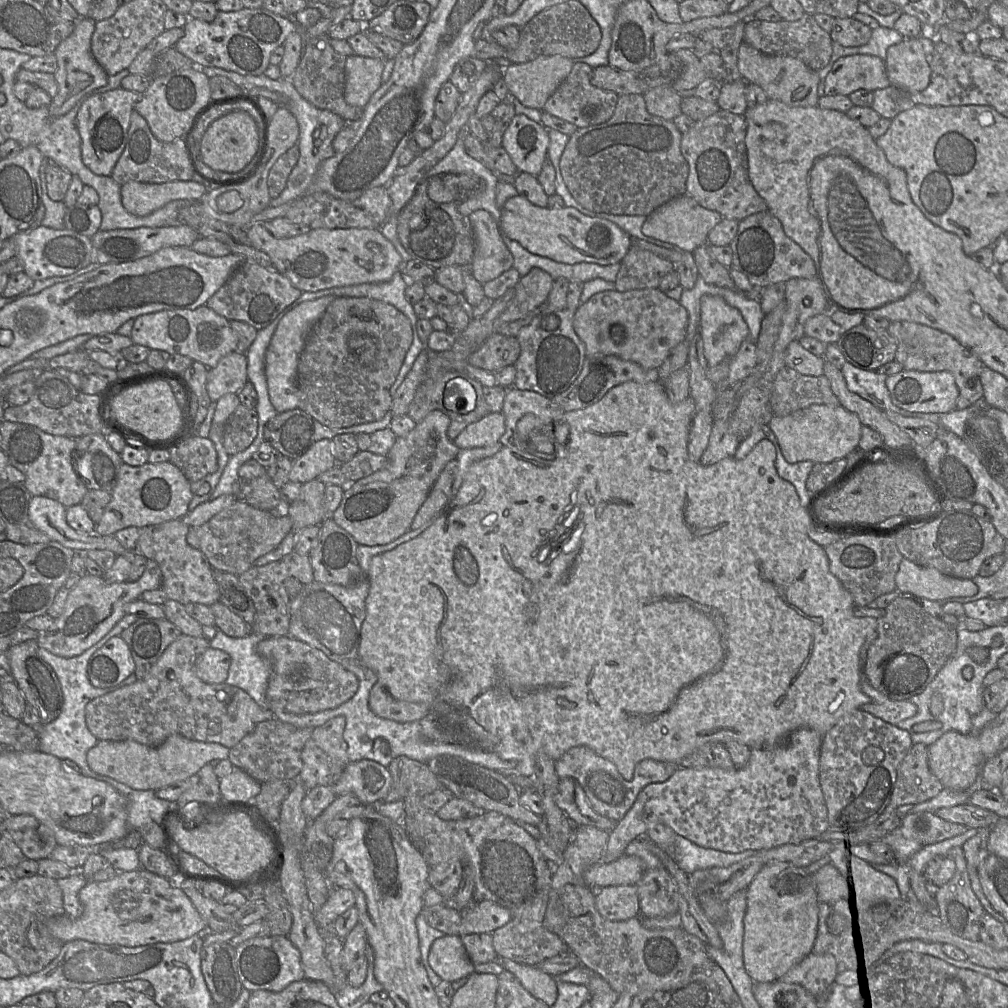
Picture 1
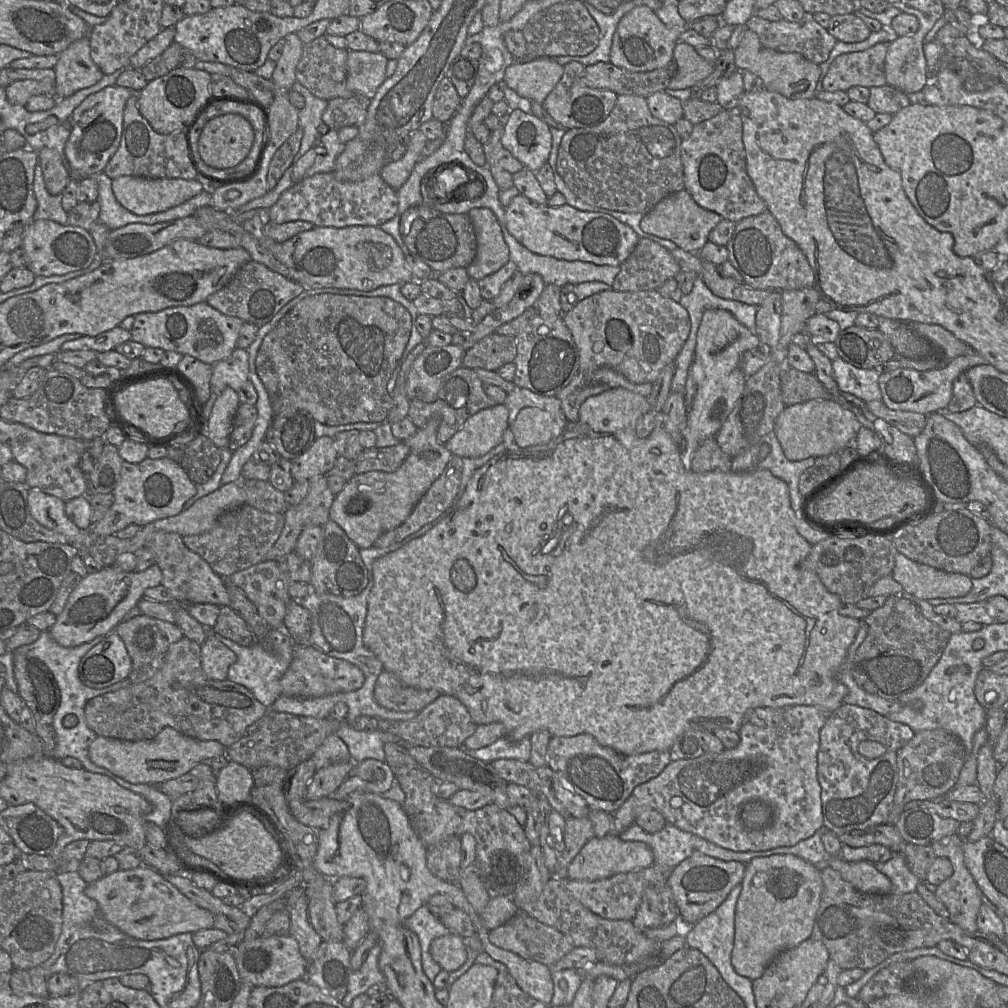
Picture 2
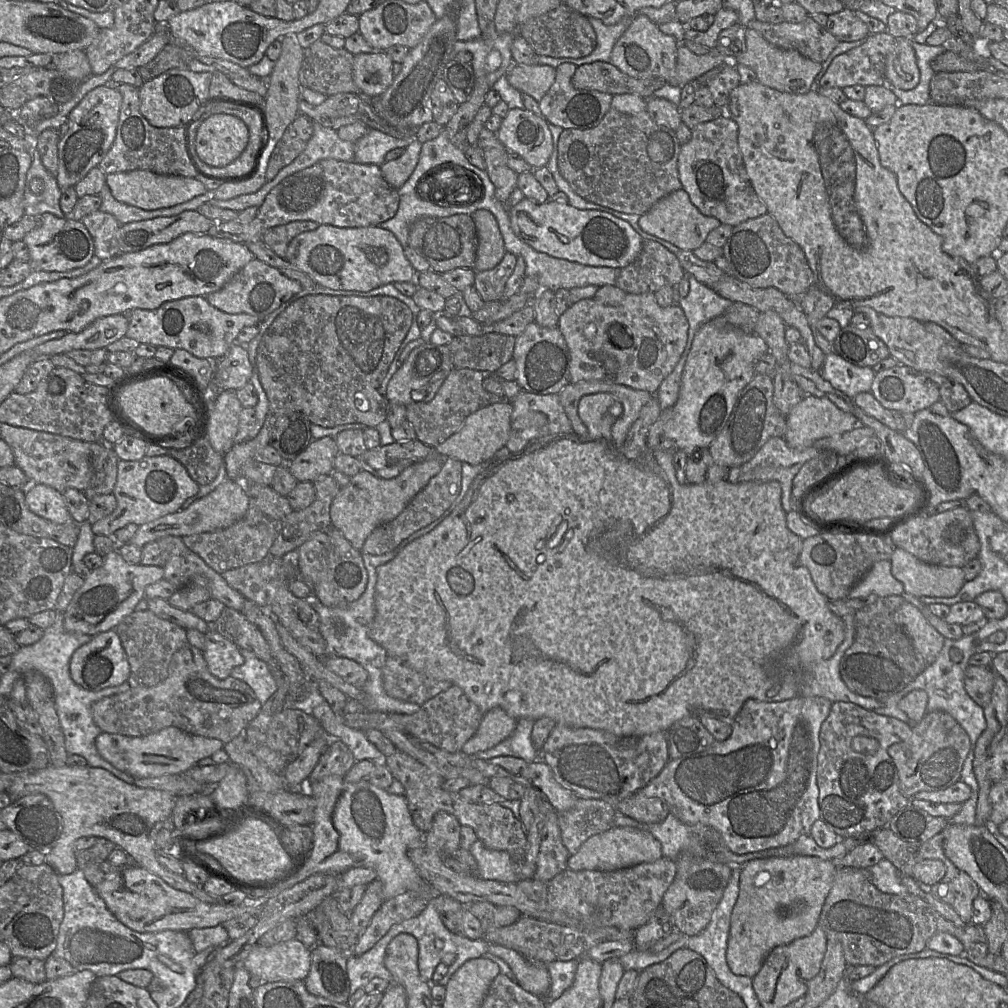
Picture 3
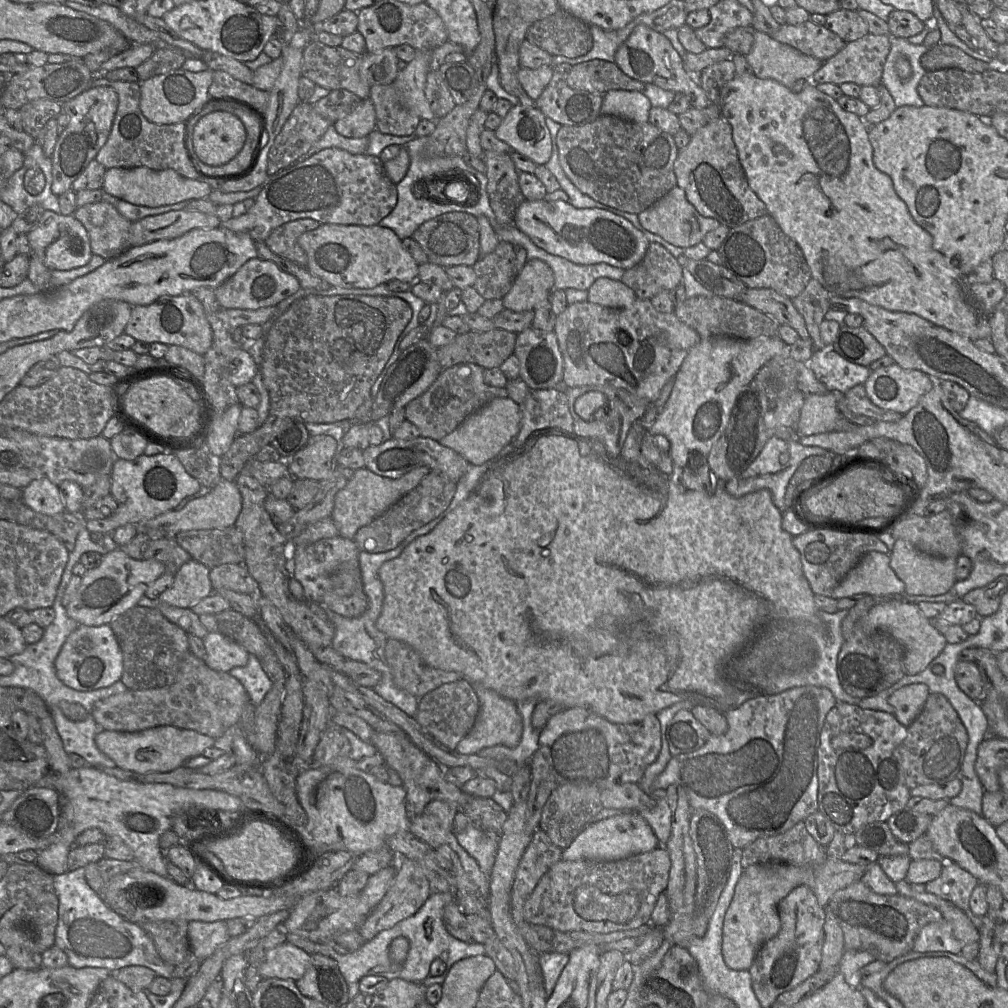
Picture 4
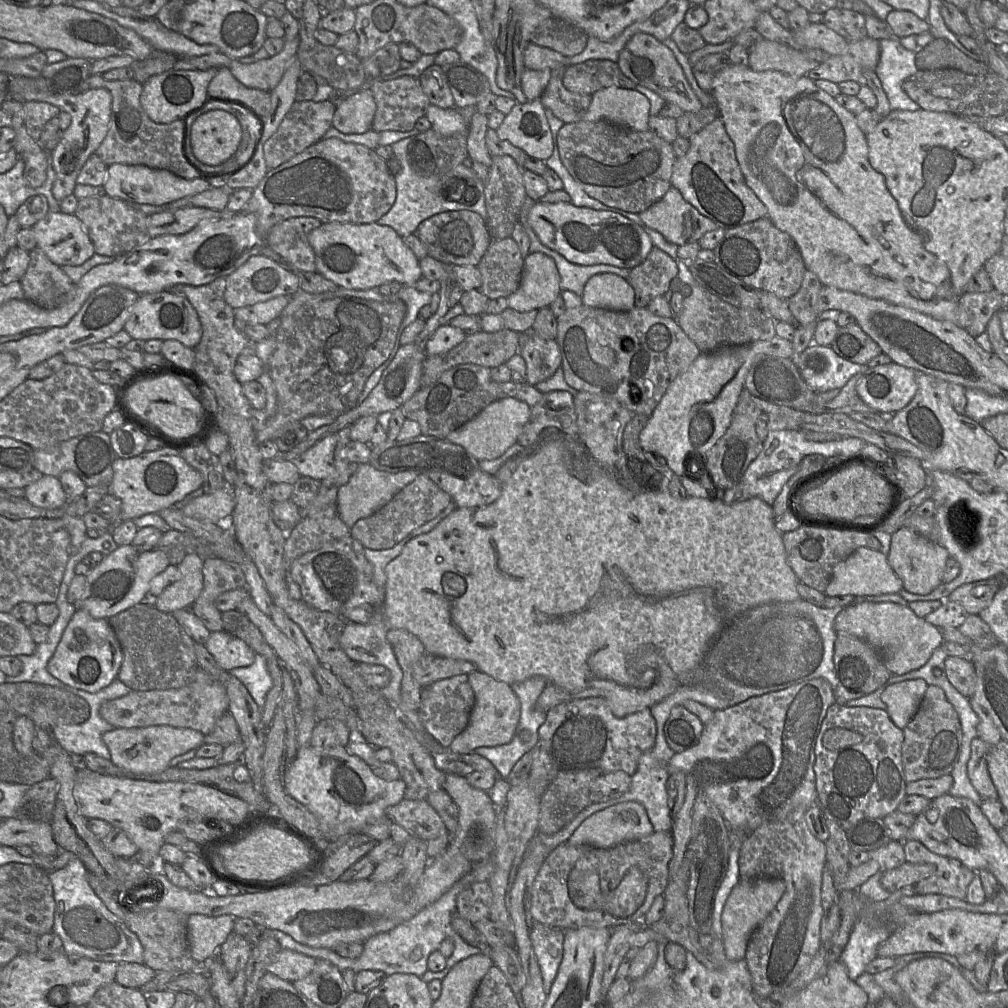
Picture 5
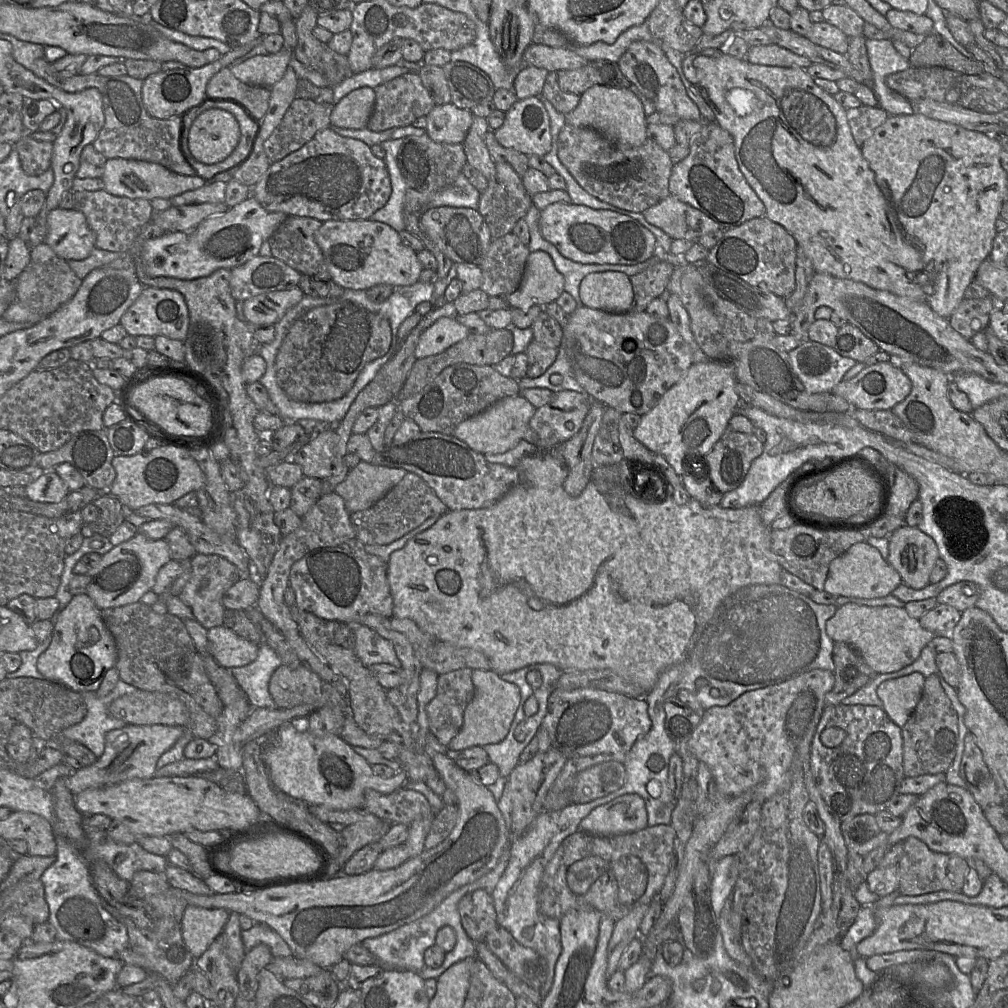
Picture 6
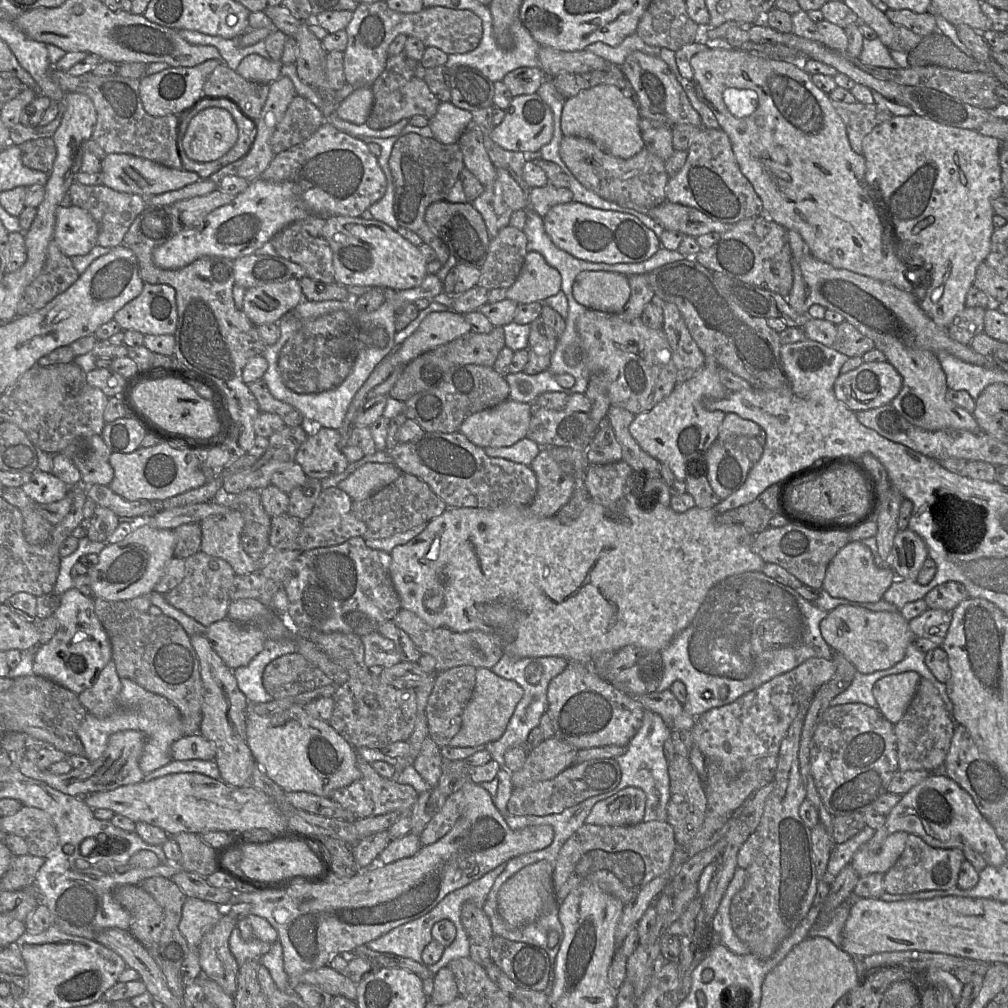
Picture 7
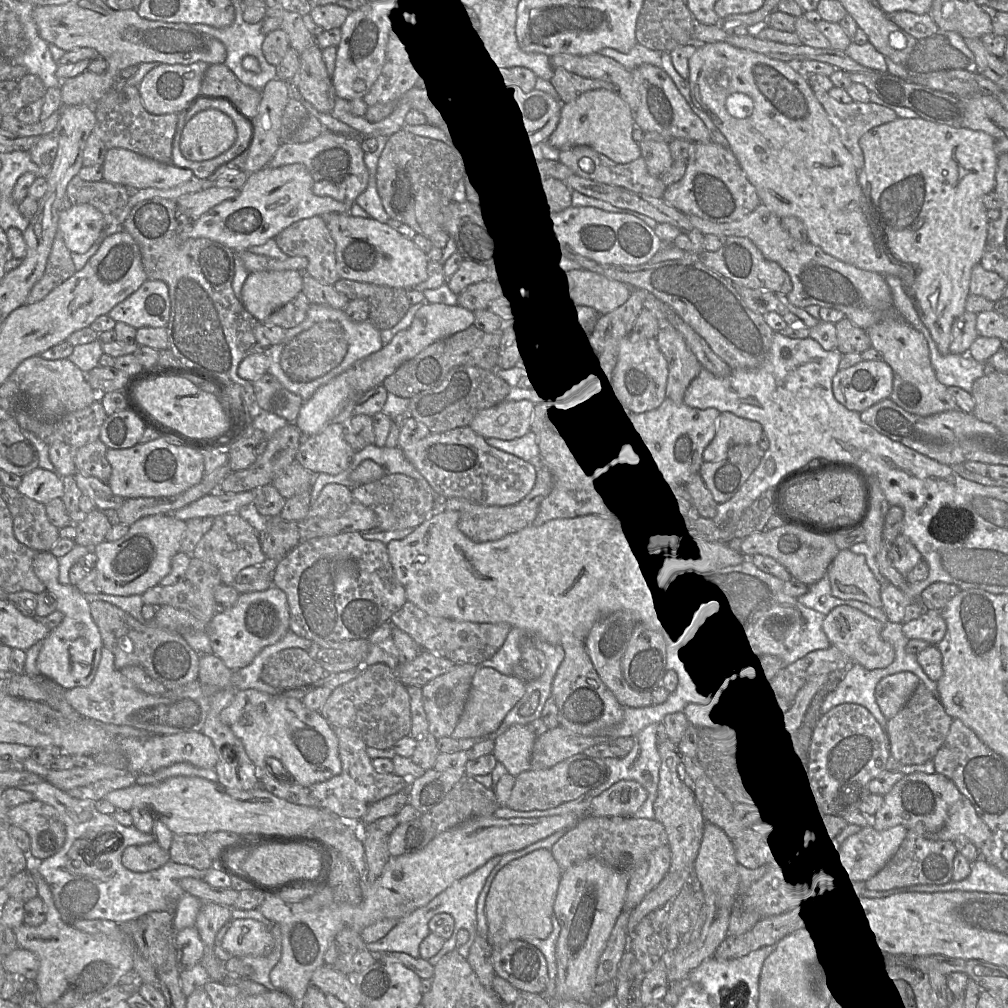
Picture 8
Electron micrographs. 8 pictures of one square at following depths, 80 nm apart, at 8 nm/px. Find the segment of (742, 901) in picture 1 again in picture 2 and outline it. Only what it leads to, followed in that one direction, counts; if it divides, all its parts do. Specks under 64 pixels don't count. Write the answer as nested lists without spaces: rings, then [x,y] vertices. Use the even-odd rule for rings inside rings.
[[[738,884],[715,911],[695,925],[685,928],[686,945],[703,953],[716,967],[723,980],[732,990],[735,990],[735,985],[738,984],[743,986],[753,985],[752,980],[737,974],[731,963],[735,937],[735,909],[741,890],[742,886]]]

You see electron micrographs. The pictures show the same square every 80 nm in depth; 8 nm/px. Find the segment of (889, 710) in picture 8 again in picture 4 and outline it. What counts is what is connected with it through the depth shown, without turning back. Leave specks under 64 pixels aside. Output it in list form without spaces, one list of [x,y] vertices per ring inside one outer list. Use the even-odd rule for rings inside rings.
[[[915,683],[896,690],[888,702],[895,709],[895,718],[902,725],[909,727],[921,713],[929,694],[926,684]]]

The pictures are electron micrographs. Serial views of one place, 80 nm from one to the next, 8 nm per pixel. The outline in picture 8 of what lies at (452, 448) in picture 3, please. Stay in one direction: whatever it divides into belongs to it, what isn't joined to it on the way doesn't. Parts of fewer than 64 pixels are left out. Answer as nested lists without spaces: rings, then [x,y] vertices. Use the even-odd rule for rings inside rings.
[[[528,401],[502,402],[479,412],[469,427],[486,438],[514,440],[531,431],[532,404]]]

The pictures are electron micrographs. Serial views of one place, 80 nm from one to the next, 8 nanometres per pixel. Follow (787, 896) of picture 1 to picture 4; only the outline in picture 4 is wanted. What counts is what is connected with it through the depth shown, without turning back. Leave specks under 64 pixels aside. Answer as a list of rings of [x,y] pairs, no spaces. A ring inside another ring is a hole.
[[[826,859],[817,867],[795,866],[780,862],[754,864],[745,869],[734,888],[733,898],[725,913],[722,930],[722,955],[732,970],[748,970],[761,946],[780,930],[778,903],[798,886],[808,886],[820,906],[826,907],[833,894],[864,876],[867,866]]]

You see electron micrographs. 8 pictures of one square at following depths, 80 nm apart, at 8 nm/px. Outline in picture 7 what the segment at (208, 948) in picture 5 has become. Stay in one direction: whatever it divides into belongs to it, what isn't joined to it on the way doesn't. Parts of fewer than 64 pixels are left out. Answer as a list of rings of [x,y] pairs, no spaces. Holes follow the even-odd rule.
[[[187,897],[182,908],[179,931],[190,949],[198,949],[202,937],[217,924],[223,914],[224,909],[215,903]]]

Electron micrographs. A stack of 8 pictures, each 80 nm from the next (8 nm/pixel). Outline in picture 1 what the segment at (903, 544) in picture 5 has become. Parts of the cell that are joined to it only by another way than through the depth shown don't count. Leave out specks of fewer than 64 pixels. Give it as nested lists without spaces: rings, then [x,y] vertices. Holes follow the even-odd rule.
[[[904,558],[895,576],[896,588],[931,601],[950,597],[974,596],[978,586],[972,579],[945,575],[932,567],[923,567]]]

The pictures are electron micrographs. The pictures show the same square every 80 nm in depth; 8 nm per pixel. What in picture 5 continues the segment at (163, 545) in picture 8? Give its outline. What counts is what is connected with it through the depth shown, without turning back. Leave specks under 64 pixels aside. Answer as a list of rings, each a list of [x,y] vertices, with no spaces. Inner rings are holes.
[[[132,544],[118,546],[104,556],[102,561],[90,569],[86,575],[85,590],[74,603],[76,609],[82,609],[96,619],[108,619],[111,616],[138,604],[149,592],[151,580],[170,565],[166,554],[155,548],[139,551]]]

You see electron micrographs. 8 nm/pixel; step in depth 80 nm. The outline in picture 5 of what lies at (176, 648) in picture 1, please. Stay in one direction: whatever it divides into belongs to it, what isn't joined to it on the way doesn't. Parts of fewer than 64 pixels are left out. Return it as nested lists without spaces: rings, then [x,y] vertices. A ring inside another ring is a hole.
[[[199,666],[193,680],[180,688],[131,691],[108,700],[100,706],[100,715],[115,728],[137,728],[154,725],[191,728],[208,735],[217,720],[229,710],[229,699],[225,688]]]

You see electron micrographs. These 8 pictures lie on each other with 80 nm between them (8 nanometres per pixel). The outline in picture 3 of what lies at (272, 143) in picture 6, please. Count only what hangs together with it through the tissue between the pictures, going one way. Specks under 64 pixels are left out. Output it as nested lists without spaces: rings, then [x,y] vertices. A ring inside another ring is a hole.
[[[299,113],[277,142],[268,162],[266,181],[276,177],[281,169],[290,165],[305,149],[314,131],[314,122]]]

